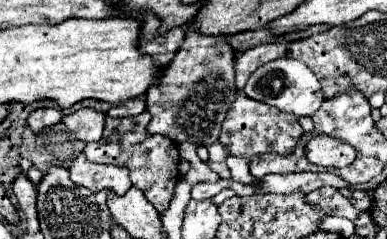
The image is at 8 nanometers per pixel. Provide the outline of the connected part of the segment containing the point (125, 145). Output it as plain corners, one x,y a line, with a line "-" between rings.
142,112
132,118
110,118
106,116
104,124
104,134
98,142
90,142
84,148
84,154
90,162
100,162
100,164
118,164
126,166
130,170
130,182
138,190
144,192
144,196
150,200
150,204
162,214
166,206
170,204
170,198
174,194
174,186
180,180
178,174
178,150
176,144
160,134
148,134
146,124
150,122
150,114

